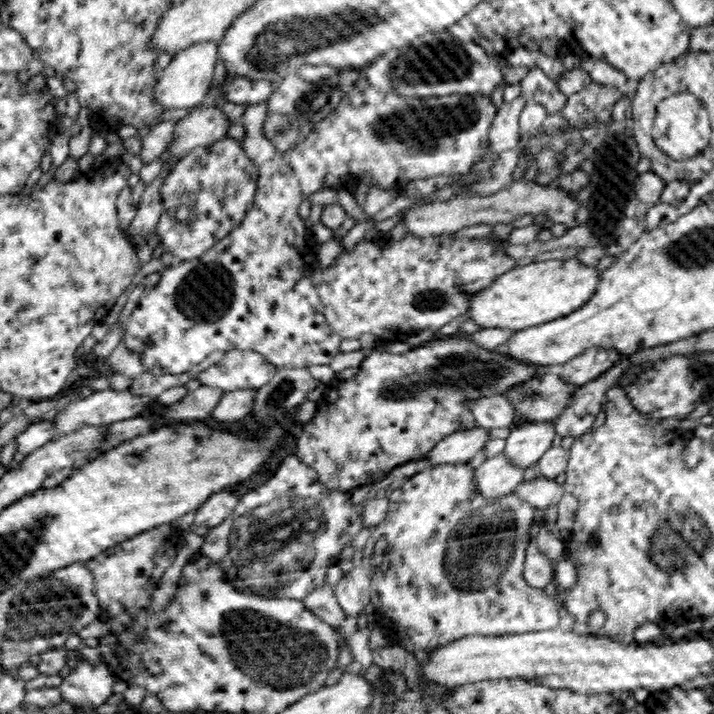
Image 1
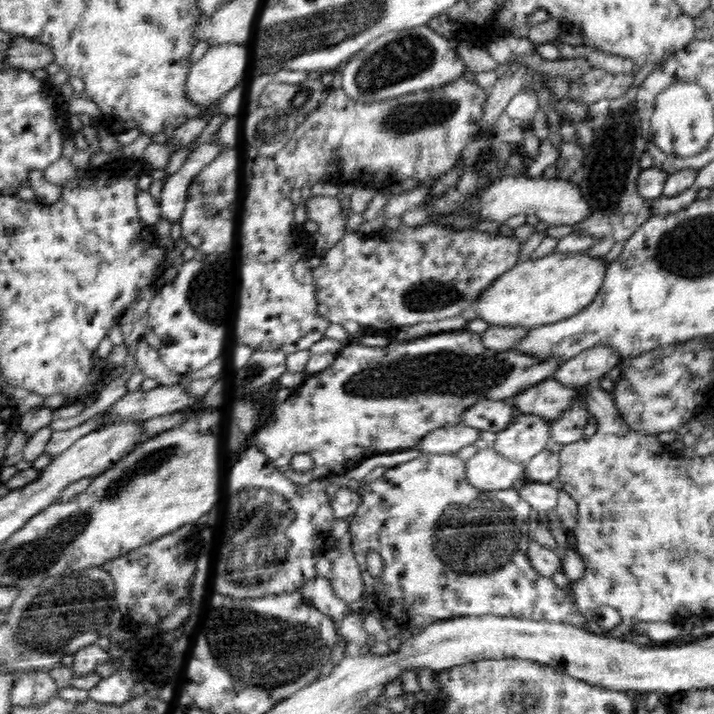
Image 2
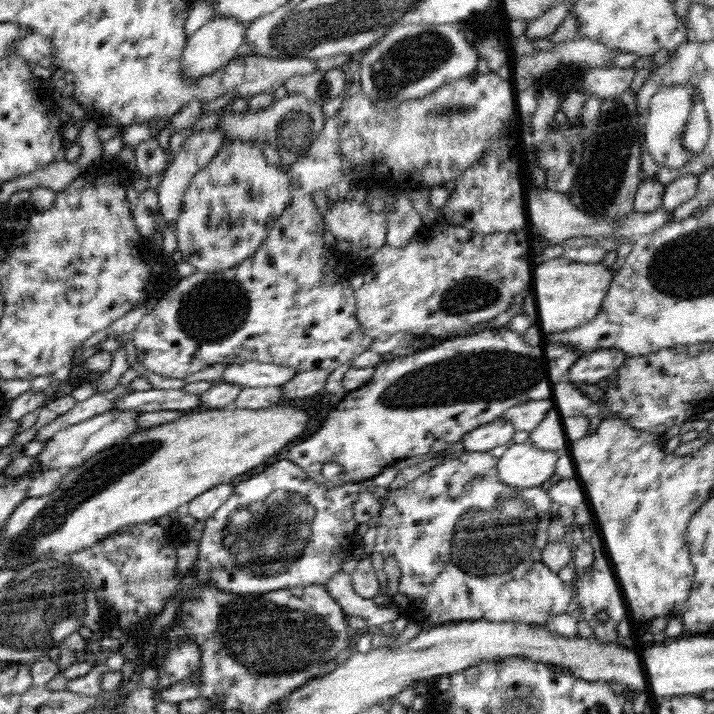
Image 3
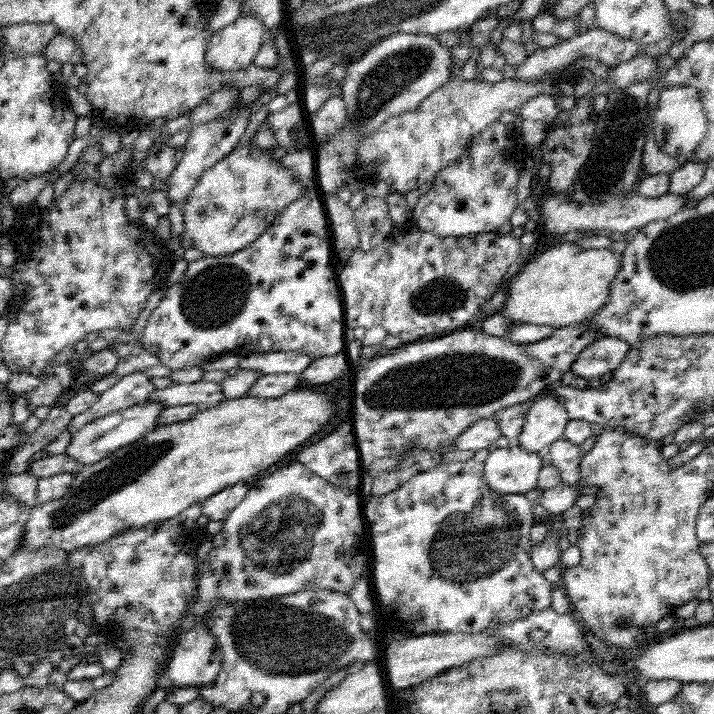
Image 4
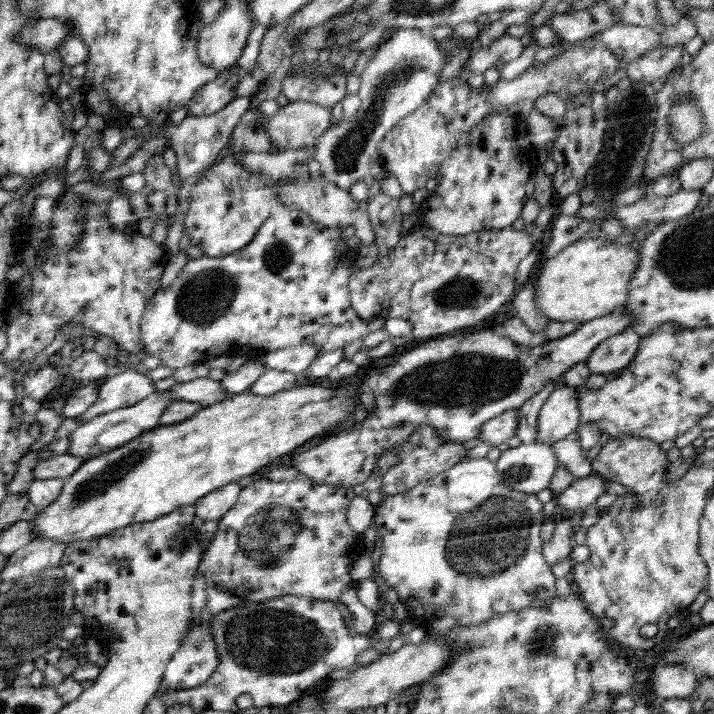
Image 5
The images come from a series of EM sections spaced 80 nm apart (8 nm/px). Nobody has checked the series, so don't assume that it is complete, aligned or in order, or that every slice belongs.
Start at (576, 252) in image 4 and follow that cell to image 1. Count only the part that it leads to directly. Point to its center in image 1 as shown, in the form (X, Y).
(539, 293)

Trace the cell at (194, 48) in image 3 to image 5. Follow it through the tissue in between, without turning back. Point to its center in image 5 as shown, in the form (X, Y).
(221, 44)

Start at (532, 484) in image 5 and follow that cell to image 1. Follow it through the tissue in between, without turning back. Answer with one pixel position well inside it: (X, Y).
(496, 477)

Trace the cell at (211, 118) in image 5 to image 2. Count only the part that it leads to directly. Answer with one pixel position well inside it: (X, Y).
(176, 189)

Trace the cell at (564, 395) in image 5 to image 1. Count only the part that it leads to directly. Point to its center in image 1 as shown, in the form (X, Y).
(525, 446)

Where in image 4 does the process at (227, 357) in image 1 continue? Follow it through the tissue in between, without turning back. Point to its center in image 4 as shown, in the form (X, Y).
(271, 363)

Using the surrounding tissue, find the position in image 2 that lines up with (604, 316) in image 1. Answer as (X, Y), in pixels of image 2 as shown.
(597, 318)

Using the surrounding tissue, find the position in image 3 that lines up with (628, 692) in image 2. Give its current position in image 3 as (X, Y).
(617, 693)

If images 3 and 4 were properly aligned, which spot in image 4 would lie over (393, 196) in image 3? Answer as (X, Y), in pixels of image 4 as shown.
(369, 198)

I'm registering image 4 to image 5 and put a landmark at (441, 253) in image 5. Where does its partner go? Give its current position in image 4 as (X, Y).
(426, 256)

